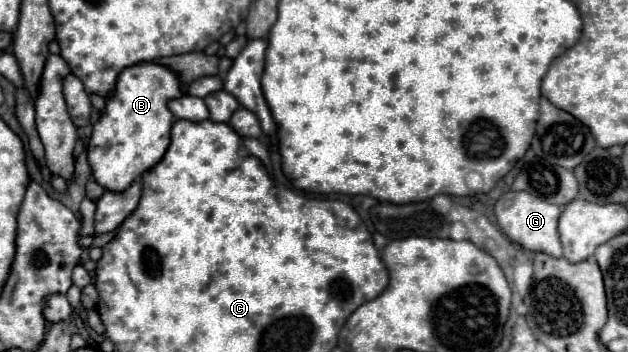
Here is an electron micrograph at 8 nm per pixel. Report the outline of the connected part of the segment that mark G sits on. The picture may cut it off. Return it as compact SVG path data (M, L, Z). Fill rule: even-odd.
M506 191L496 207L494 207L496 219L500 229L518 245L522 245L526 251L540 251L552 257L562 257L562 243L558 237L558 219L562 213L562 207L552 205L536 195L524 193L524 191Z

